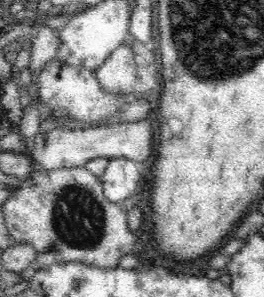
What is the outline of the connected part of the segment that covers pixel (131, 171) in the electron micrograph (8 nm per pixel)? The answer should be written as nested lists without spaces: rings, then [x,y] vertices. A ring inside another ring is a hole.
[[[110,158],[105,172],[100,176],[107,199],[122,204],[141,187],[141,175],[137,163],[125,158]]]

